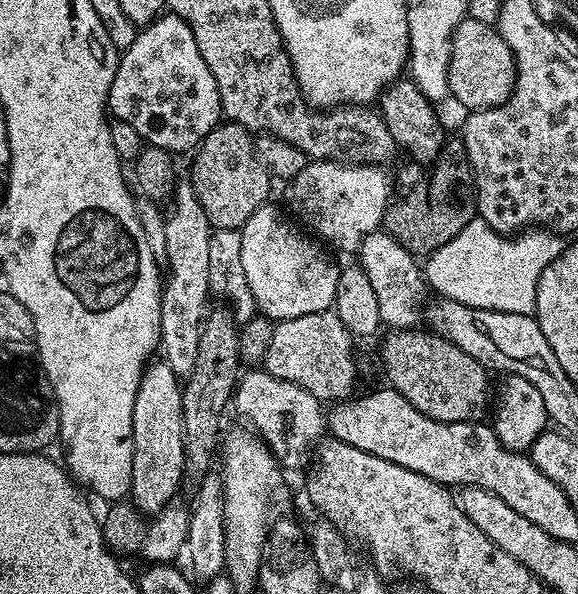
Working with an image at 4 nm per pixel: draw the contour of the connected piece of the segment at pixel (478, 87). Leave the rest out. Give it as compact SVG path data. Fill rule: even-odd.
M467 16L454 28L450 41L448 85L449 96L464 107L463 110L491 109L510 98L516 79L514 52L504 43L497 28Z

